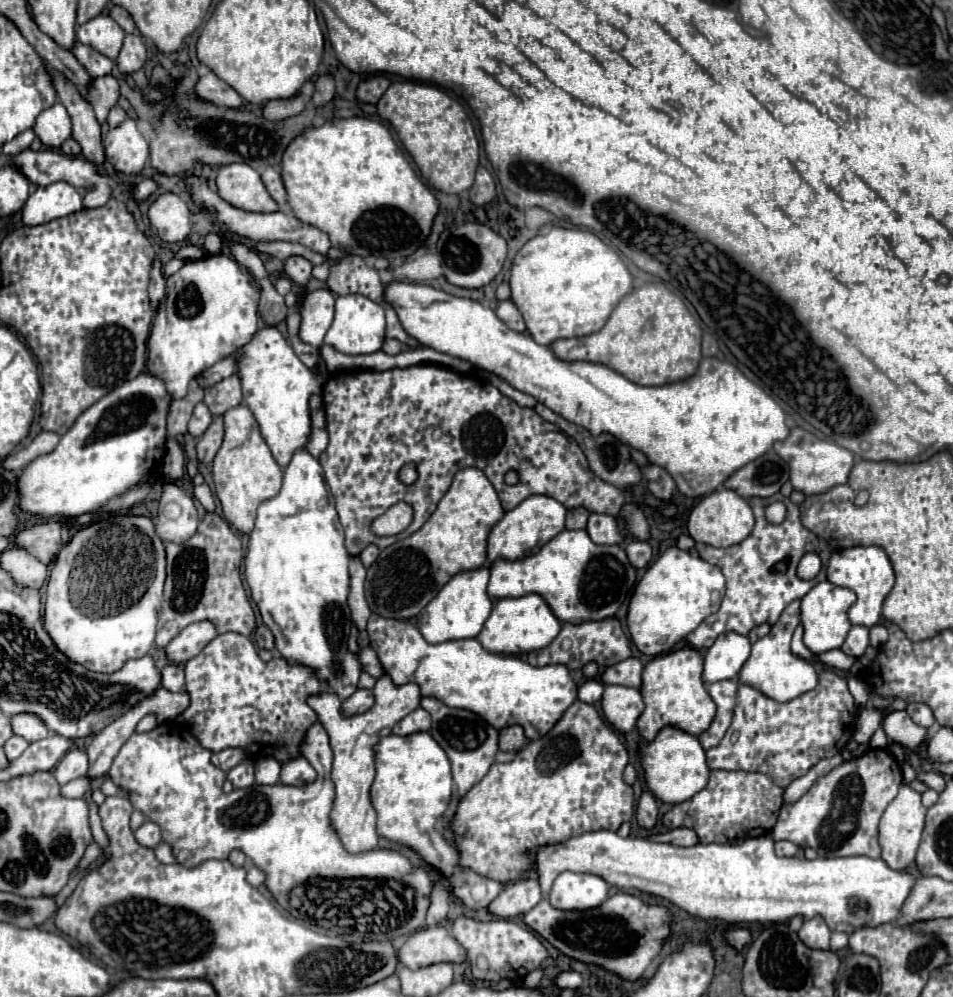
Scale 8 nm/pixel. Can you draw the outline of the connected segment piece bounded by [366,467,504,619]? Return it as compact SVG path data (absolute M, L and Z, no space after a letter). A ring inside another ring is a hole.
M472 467L458 471L422 529L386 547L378 561L370 565L366 601L372 613L392 619L416 617L458 571L478 569L486 563L486 537L502 515L498 493L484 473Z

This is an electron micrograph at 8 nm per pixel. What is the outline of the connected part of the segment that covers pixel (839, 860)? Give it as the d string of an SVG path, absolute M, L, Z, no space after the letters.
M594 831L594 833L584 833L584 835L578 835L578 837L572 837L568 839L566 843L558 843L558 845L552 845L552 847L540 847L536 851L536 873L538 873L538 881L540 881L540 889L542 889L542 895L546 897L550 893L550 887L552 887L552 881L562 873L562 871L576 871L576 873L592 873L592 875L598 875L602 877L606 883L618 887L618 889L638 889L642 893L648 893L648 895L656 895L656 897L662 897L674 905L678 905L680 909L688 911L690 915L696 915L696 917L702 917L702 919L722 919L726 923L752 923L752 921L758 921L758 923L786 923L790 921L792 917L804 917L806 919L812 919L814 915L822 915L822 919L826 919L826 925L830 927L830 931L842 931L842 933L854 933L862 927L878 927L878 925L884 925L884 923L894 923L896 917L900 915L900 907L904 903L904 899L908 897L912 885L914 885L914 877L906 871L892 871L882 859L870 859L870 857L862 857L862 855L856 855L856 857L816 857L816 859L806 859L806 857L778 857L774 853L774 841L770 835L762 835L762 837L754 837L754 839L746 839L738 845L720 845L720 843L700 843L700 845L694 845L694 847L676 847L676 845L666 845L666 843L654 843L654 841L648 841L648 839L634 839L634 837L618 837L614 831Z

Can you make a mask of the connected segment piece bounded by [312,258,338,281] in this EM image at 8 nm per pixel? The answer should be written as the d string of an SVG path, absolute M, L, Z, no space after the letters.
M327 258L324 263L314 266L312 269L312 276L318 280L326 281L329 276L330 268L338 262L337 259Z

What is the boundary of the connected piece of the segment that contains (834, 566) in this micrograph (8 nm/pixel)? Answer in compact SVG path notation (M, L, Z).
M850 547L842 551L834 551L828 563L828 581L834 585L848 587L856 593L858 601L848 611L852 625L874 627L882 615L882 603L894 587L894 569L884 549L880 547Z

